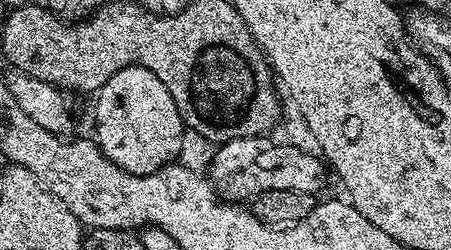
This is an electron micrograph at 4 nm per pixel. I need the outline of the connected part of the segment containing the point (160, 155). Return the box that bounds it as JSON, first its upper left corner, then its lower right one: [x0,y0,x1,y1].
[93,66,185,174]

